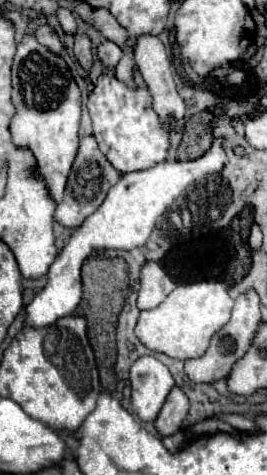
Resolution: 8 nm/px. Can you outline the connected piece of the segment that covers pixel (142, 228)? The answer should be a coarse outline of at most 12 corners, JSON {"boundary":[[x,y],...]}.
{"boundary":[[198,160],[126,172],[70,236],[26,306],[26,326],[70,316],[98,250],[144,246],[188,184],[222,170]]}

